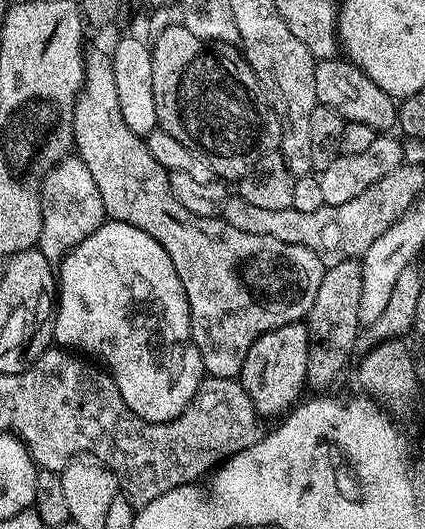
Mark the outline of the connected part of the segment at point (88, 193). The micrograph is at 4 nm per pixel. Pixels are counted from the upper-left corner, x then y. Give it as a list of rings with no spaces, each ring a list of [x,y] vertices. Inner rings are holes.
[[[70,154],[50,168],[41,184],[41,213],[43,226],[37,244],[44,256],[54,262],[61,261],[66,252],[105,223],[107,217],[103,198],[99,198],[99,186],[95,186],[95,178],[91,178],[91,170],[87,170],[80,156]]]

